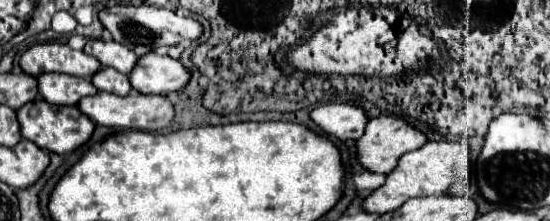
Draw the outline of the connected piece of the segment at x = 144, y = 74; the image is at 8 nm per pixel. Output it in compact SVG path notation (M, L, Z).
M146 53L138 59L128 77L132 87L140 93L166 95L184 87L190 81L190 71L178 59L158 53Z

